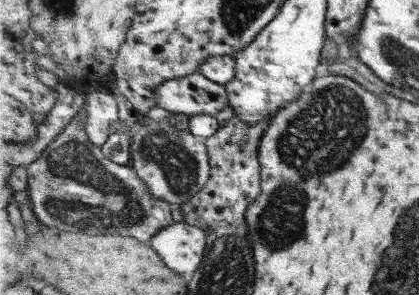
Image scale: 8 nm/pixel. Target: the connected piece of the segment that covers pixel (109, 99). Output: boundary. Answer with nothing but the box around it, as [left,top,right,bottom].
[86,89,119,146]

